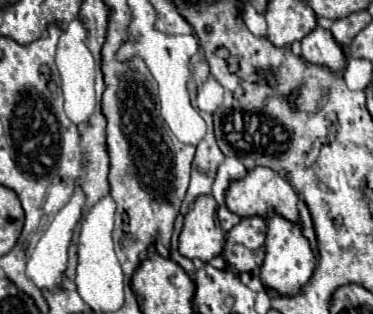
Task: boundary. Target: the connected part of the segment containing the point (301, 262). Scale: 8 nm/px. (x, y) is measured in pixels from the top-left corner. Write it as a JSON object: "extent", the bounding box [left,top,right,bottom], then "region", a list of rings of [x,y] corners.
{"extent":[260,216,316,296],"region":[[[272,216],[268,220],[266,258],[260,268],[260,282],[270,290],[280,292],[282,296],[296,296],[296,292],[300,292],[300,288],[310,280],[314,272],[314,264],[316,264],[316,258],[310,250],[308,240],[302,234],[302,226],[290,224],[280,216]]]}

